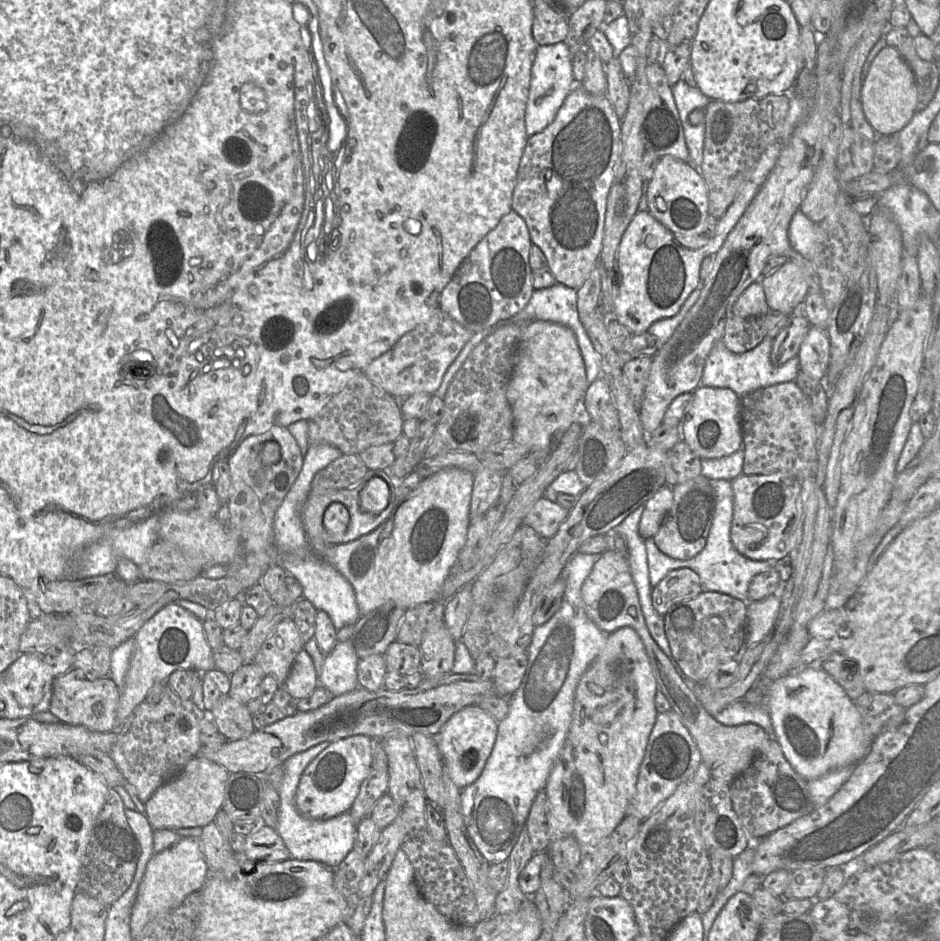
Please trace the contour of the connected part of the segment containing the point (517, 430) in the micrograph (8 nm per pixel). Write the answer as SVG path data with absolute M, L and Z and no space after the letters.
M541 320L525 324L506 391L514 419L512 440L528 447L530 453L537 450L551 450L552 453L570 425L577 419L588 385L584 360L575 334L569 327Z

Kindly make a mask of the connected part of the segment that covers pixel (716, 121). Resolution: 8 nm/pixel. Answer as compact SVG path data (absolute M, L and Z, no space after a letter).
M773 94L733 103L710 101L705 108L696 108L689 114L692 125L705 125L703 161L697 168L707 186L710 215L717 219L724 215L761 154L771 144L781 142L789 103L786 94Z

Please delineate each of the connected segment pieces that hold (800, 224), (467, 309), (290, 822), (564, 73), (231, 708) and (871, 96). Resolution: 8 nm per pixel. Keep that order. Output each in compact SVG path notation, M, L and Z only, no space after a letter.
M800 209L796 211L788 228L788 240L794 251L806 259L813 256L813 244L818 234L819 223L807 218Z
M511 210L462 261L443 289L439 307L471 332L481 332L521 311L534 291L529 254L532 242L525 220Z
M330 741L321 742L305 751L292 755L284 762L284 776L278 790L280 810L277 831L289 850L291 858L317 861L335 869L354 849L357 823L354 822L349 811L327 820L316 820L303 816L296 806L296 792L303 771L330 743Z
M563 41L538 46L531 70L529 95L525 109L525 127L529 137L543 131L553 122L558 110L575 85L568 45Z
M229 694L222 698L208 714L227 740L239 740L255 731L246 704L233 699Z
M886 46L874 58L862 81L861 102L864 115L878 135L893 135L904 128L916 110L917 90L911 68L896 47Z

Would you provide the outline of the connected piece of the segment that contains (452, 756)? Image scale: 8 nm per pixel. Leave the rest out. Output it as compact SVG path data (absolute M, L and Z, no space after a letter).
M469 705L453 714L450 719L442 726L440 733L437 736L437 745L441 754L444 767L452 782L459 788L465 787L474 783L483 772L486 762L492 752L496 741L498 731L498 721L493 718L487 711L480 708L478 705Z

